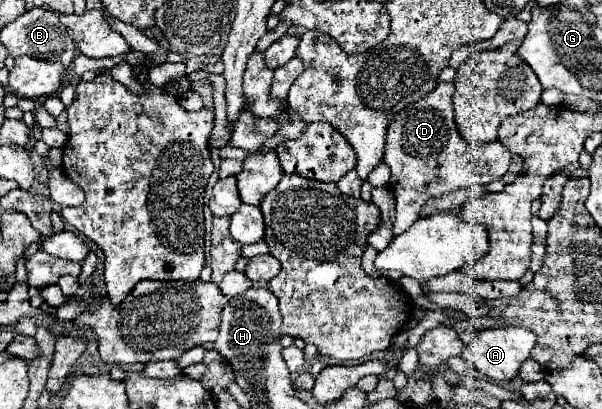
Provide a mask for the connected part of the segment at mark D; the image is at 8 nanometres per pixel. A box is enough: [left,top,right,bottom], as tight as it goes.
[385,81,511,235]

